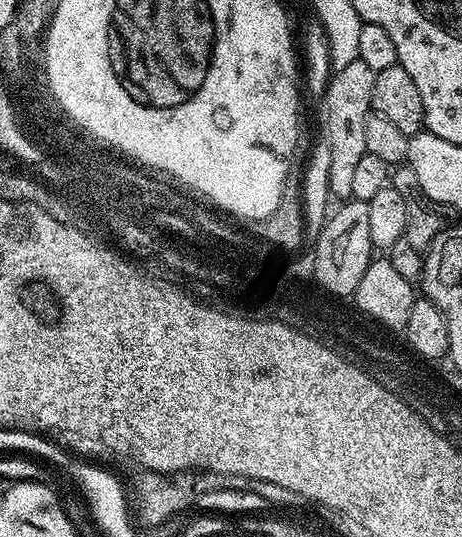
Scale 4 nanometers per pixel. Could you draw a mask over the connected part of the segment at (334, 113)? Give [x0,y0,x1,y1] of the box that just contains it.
[319,61,377,201]

